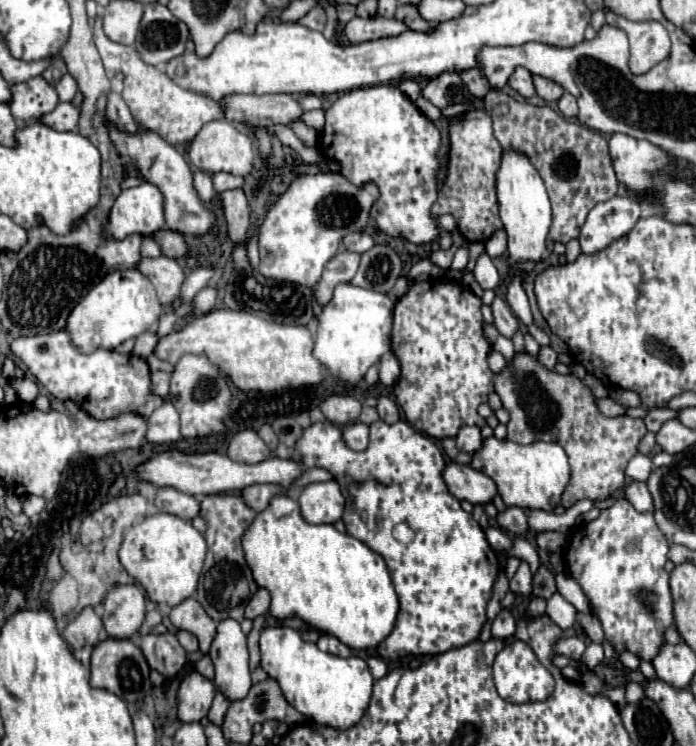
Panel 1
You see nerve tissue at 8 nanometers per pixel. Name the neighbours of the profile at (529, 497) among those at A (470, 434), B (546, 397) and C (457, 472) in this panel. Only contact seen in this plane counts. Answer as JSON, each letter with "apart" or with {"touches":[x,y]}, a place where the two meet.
{"A":{"touches":[479,448]},"B":{"touches":[555,443]},"C":{"touches":[487,475]}}

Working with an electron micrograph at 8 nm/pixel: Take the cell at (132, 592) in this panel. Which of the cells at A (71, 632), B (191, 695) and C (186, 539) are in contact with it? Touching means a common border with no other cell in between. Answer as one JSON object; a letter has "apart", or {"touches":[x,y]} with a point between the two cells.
{"A":{"touches":[102,622]},"B":"apart","C":{"touches":[142,590]}}

